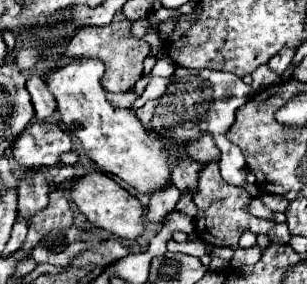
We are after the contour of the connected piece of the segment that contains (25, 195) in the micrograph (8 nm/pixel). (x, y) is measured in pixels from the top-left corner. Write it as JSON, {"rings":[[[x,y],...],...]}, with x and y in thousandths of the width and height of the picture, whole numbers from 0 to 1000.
{"rings":[[[91,602],[59,665],[59,764],[98,778],[156,715],[156,644],[130,602]]]}

